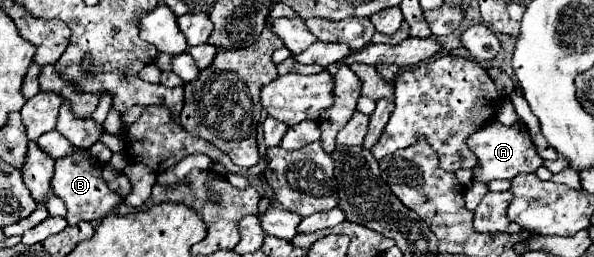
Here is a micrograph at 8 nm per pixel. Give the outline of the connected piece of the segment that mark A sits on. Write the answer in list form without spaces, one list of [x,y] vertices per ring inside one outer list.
[[[491,121],[483,125],[477,133],[467,139],[469,149],[477,155],[481,165],[481,179],[485,183],[493,179],[513,179],[519,173],[535,173],[543,165],[543,159],[537,155],[535,145],[525,127],[505,127],[499,121]]]

